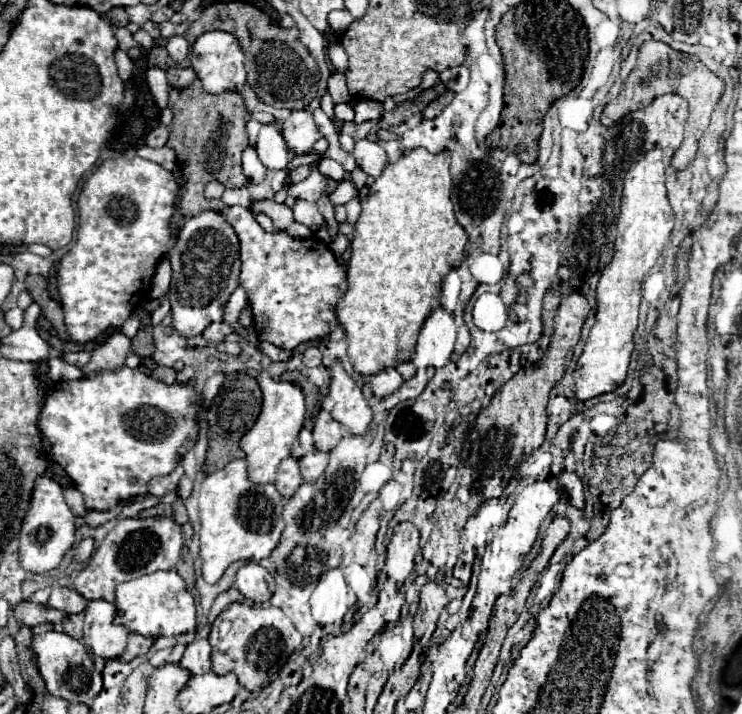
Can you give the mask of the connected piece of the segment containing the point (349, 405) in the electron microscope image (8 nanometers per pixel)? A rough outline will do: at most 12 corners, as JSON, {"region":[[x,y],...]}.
{"region":[[341,360],[331,366],[331,416],[365,434],[373,414]]}

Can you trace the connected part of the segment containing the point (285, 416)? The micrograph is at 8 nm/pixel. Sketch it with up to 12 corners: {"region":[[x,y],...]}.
{"region":[[259,376],[263,406],[239,446],[249,478],[275,482],[299,436],[305,398],[297,384]]}

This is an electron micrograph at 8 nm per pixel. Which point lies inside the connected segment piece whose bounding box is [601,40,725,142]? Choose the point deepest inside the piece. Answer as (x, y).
(660, 69)

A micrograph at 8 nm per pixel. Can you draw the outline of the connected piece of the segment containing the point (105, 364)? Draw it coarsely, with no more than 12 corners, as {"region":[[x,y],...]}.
{"region":[[115,332],[93,350],[83,374],[117,370],[131,352],[131,340]]}

